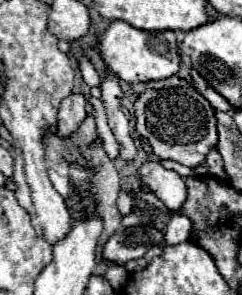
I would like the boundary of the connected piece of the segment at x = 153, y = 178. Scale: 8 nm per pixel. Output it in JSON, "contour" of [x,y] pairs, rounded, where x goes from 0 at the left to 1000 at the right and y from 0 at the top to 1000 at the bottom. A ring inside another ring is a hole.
{"contour":[[[603,549],[570,576],[570,597],[587,644],[653,664],[694,712],[736,712],[760,692],[769,631],[727,583],[678,576],[653,549]]]}

